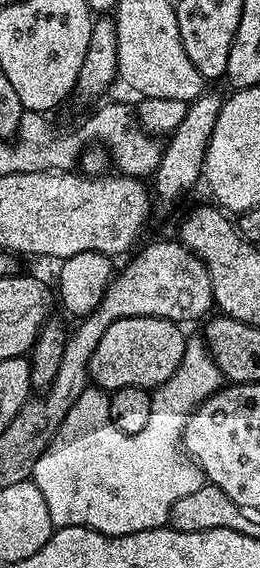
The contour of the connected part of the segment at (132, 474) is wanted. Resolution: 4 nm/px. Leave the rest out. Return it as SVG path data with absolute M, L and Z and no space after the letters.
M187 338L176 373L153 388L150 396L152 413L148 417L148 425L144 425L140 433L120 433L120 429L112 425L110 396L101 388L87 385L84 393L76 397L72 409L68 409L62 424L54 430L50 446L40 461L36 461L32 476L36 489L40 489L48 505L48 517L52 517L55 528L91 527L105 535L131 535L164 527L170 522L172 505L176 505L180 497L188 497L188 493L196 493L196 489L207 486L205 473L194 464L182 446L182 434L190 415L205 399L220 390L224 380L218 362L210 356L209 346L198 339Z

